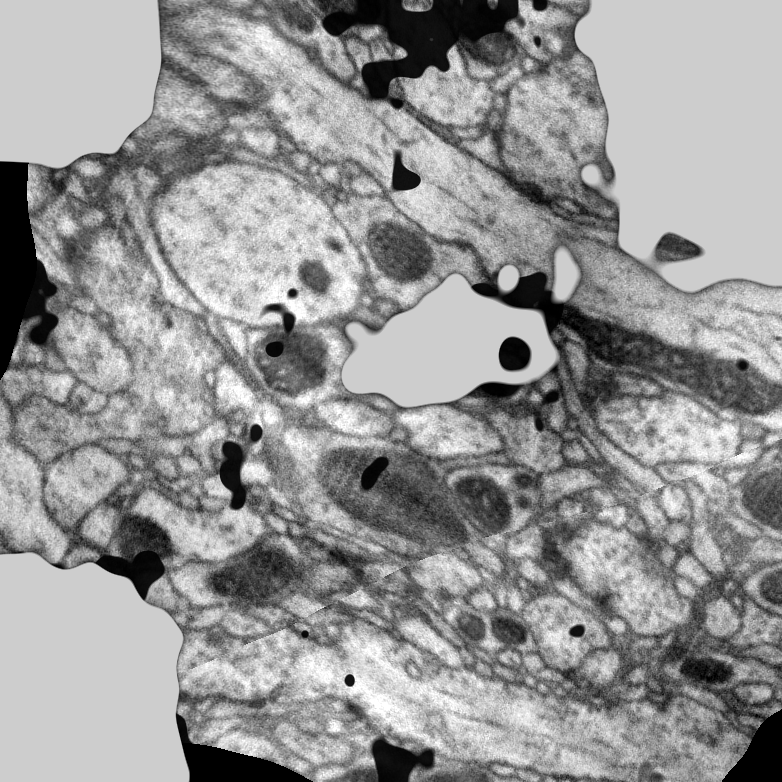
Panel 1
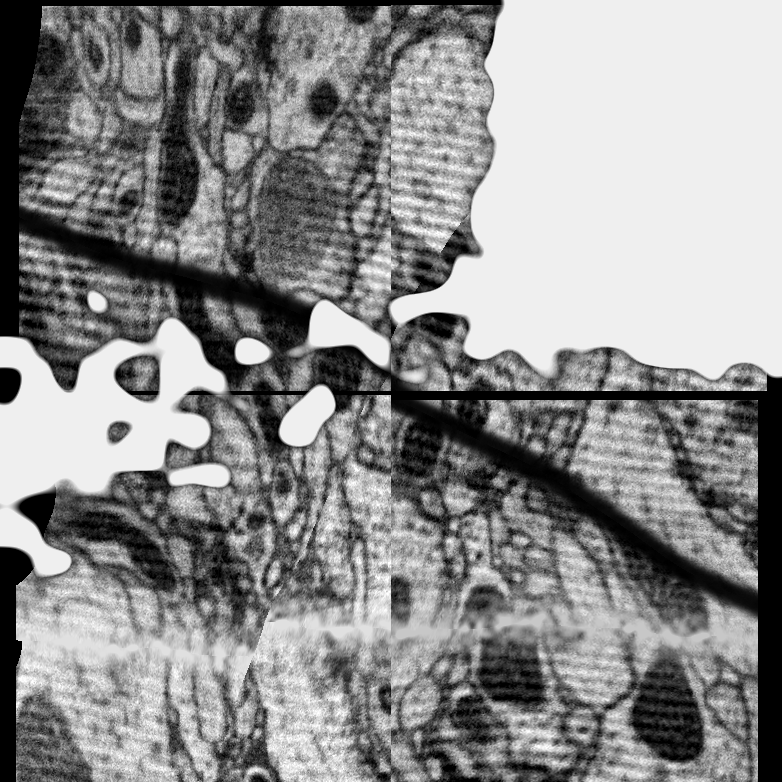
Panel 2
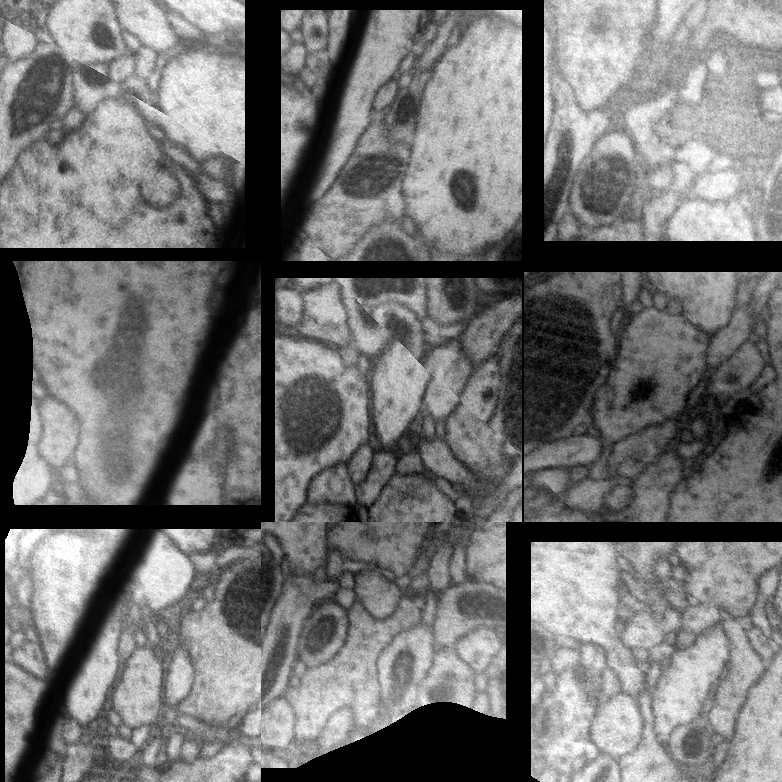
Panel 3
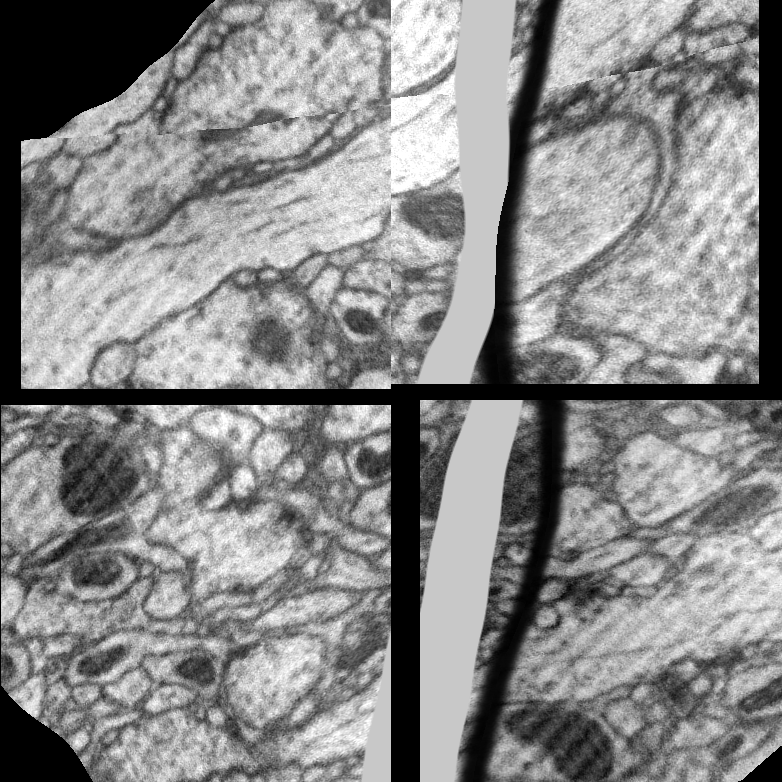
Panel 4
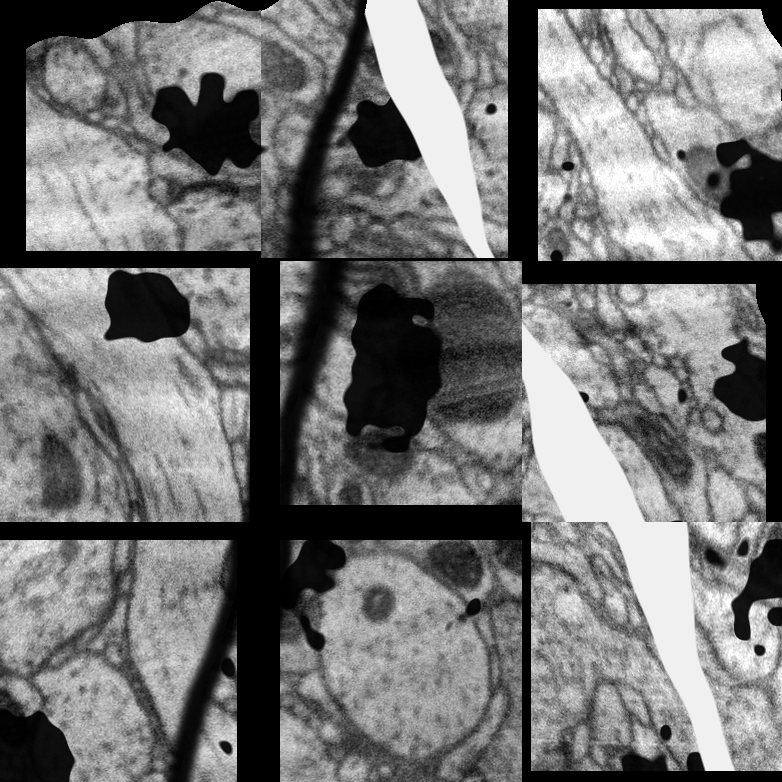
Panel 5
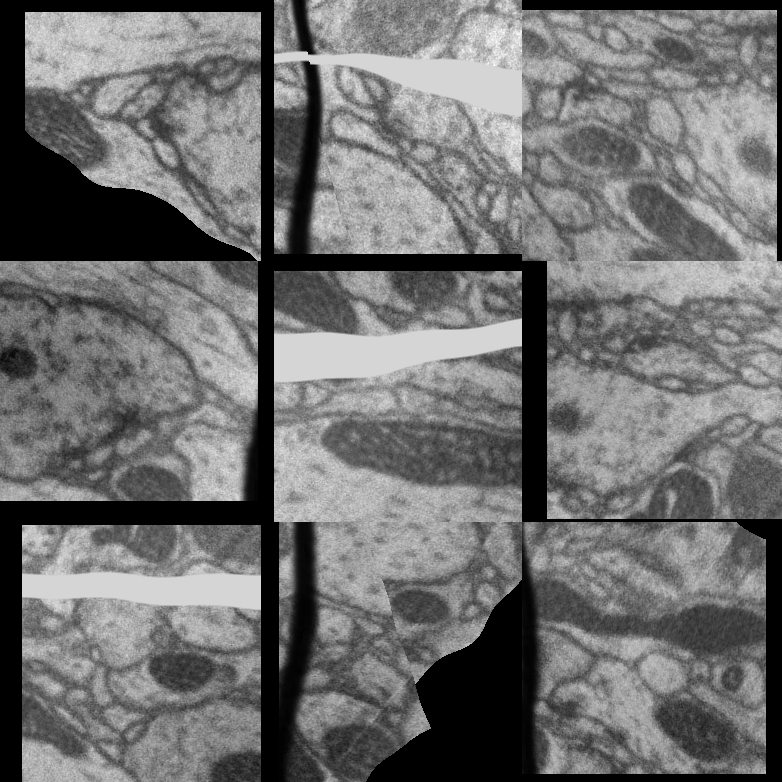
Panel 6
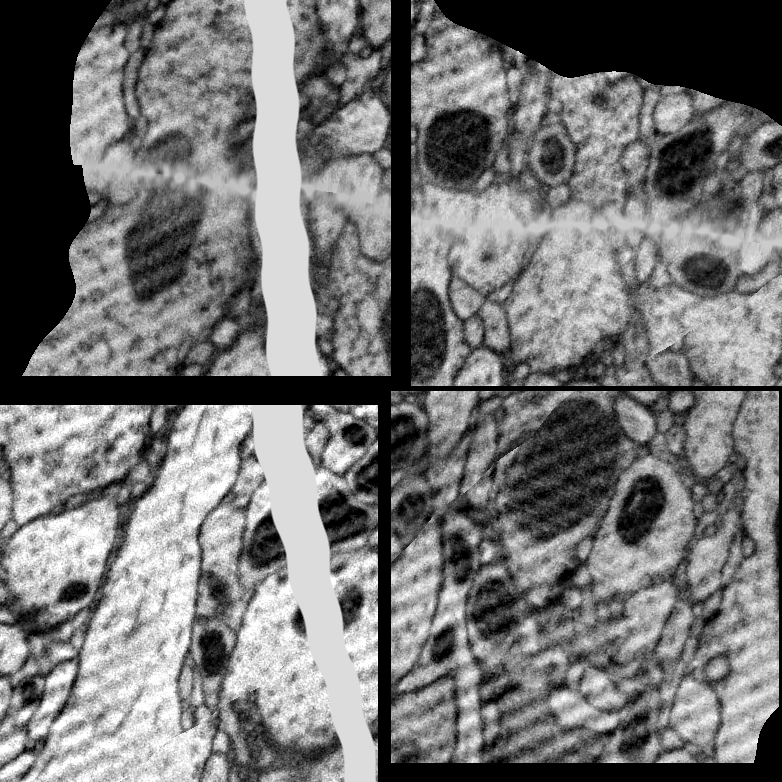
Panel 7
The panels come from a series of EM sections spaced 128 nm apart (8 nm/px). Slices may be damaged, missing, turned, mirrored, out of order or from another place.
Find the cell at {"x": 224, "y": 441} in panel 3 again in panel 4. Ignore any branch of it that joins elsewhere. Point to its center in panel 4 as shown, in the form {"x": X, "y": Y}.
{"x": 114, "y": 363}

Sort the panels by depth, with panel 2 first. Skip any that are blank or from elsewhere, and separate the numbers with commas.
2, 6, 1, 5, 4, 3, 7

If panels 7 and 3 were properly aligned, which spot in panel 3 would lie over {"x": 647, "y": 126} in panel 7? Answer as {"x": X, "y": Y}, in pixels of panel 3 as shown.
{"x": 394, "y": 705}

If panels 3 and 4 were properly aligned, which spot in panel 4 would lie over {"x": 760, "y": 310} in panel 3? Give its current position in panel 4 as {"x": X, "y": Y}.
{"x": 693, "y": 545}

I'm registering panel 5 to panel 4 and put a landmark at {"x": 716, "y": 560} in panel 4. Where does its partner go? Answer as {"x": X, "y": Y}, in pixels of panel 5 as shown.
{"x": 707, "y": 430}

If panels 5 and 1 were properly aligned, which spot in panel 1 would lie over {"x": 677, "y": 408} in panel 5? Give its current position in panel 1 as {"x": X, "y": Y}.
{"x": 250, "y": 621}

